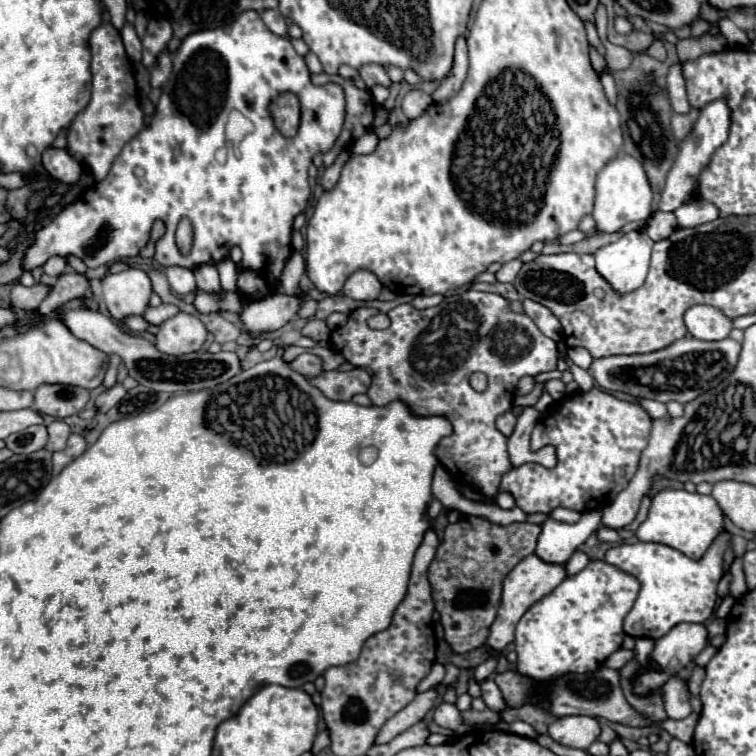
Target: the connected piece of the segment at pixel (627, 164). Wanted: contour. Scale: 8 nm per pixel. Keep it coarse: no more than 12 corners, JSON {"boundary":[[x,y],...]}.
{"boundary":[[620,154],[600,170],[596,230],[652,216],[642,164]]}

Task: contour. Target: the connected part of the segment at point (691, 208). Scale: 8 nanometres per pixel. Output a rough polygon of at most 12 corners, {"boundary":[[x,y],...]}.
{"boundary":[[696,198],[676,210],[678,226],[692,228],[718,218],[712,202]]}

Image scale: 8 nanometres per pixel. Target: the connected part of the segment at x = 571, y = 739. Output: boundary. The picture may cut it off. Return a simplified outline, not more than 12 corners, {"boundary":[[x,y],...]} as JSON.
{"boundary":[[566,716],[548,726],[552,740],[588,748],[600,736],[590,716]]}

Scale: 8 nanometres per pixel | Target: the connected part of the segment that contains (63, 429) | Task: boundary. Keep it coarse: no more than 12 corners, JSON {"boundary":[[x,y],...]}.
{"boundary":[[62,420],[48,424],[50,440],[46,450],[62,450],[70,436],[70,426]]}

